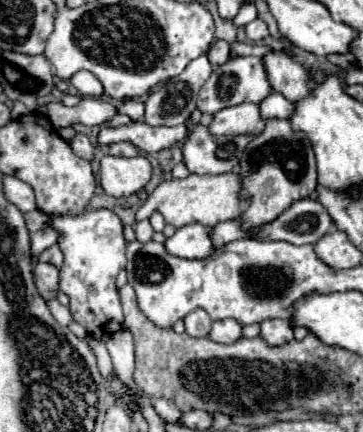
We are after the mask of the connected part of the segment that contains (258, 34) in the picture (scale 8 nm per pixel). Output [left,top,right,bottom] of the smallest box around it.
[244,18,268,42]

